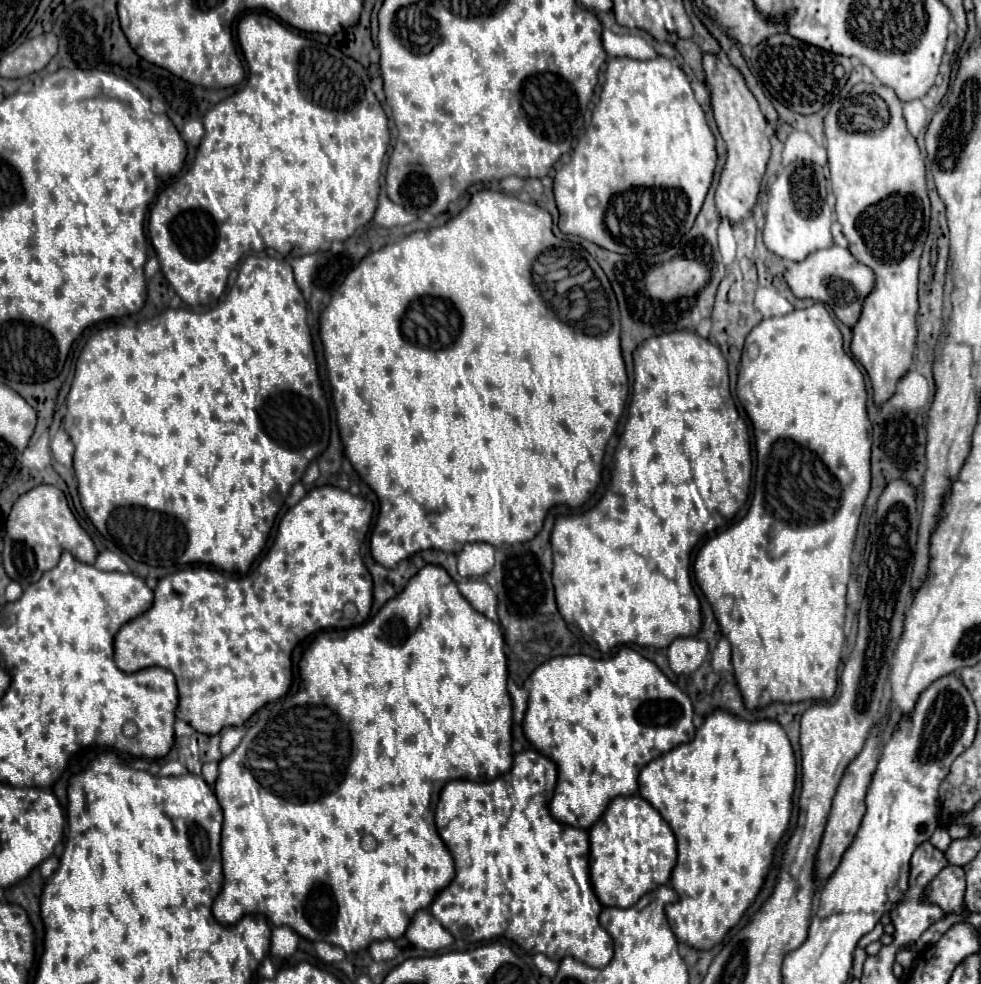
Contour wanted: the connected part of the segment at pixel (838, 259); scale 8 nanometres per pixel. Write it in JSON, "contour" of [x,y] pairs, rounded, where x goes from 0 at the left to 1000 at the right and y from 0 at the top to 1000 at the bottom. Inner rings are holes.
{"contour":[[[848,250],[848,252],[826,258],[822,264],[818,264],[818,266],[809,268],[809,272],[801,274],[801,287],[803,287],[805,295],[809,297],[809,301],[813,301],[813,303],[828,303],[830,307],[838,307],[844,311],[848,307],[848,315],[850,315],[852,323],[858,329],[862,329],[864,333],[871,333],[873,325],[877,323],[881,305],[893,289],[893,283],[885,270],[877,268],[864,256],[864,252]]]}

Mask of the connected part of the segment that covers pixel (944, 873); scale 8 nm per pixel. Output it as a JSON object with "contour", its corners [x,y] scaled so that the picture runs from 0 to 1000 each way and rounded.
{"contour":[[[964,880],[946,898],[944,917],[958,921],[964,929],[981,929],[983,925],[983,884],[979,880]]]}

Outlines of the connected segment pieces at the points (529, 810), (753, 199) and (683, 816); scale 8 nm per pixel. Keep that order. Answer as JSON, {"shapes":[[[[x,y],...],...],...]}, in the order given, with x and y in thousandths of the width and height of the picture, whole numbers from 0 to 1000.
{"shapes":[[[[534,762],[530,766],[524,766],[524,778],[520,785],[508,789],[502,795],[495,797],[485,797],[479,793],[461,793],[453,799],[451,807],[449,807],[446,817],[444,819],[444,841],[455,858],[455,862],[459,864],[463,878],[465,878],[465,892],[461,894],[461,898],[457,902],[453,902],[440,917],[438,927],[444,931],[444,935],[449,935],[449,939],[453,939],[453,943],[457,943],[457,947],[461,947],[463,953],[467,955],[475,955],[475,957],[491,957],[491,955],[504,955],[508,951],[514,951],[518,955],[524,955],[530,963],[538,965],[538,967],[552,967],[557,970],[561,976],[571,978],[577,972],[583,972],[603,984],[616,984],[624,972],[626,972],[626,959],[622,949],[612,941],[610,931],[614,927],[614,919],[610,915],[600,890],[600,874],[601,862],[599,862],[599,846],[593,841],[585,841],[585,839],[577,839],[567,835],[561,825],[559,825],[559,817],[563,815],[563,805],[567,799],[567,776],[563,776],[563,772],[559,772],[559,768],[546,764],[546,762]]],[[[720,55],[718,73],[720,73],[720,85],[724,89],[724,98],[726,98],[728,120],[730,120],[734,138],[738,140],[742,150],[742,161],[734,179],[734,187],[730,191],[730,213],[734,222],[742,224],[744,228],[754,228],[767,220],[769,209],[773,205],[775,187],[785,161],[785,144],[781,136],[783,124],[777,118],[771,100],[760,89],[756,75],[738,59],[738,55],[734,57]]],[[[728,722],[703,756],[665,772],[652,785],[650,797],[652,809],[677,829],[691,856],[691,878],[683,892],[691,917],[679,921],[683,943],[699,961],[724,965],[769,919],[785,888],[791,860],[805,841],[811,770],[803,748],[793,734],[760,734]]]]}

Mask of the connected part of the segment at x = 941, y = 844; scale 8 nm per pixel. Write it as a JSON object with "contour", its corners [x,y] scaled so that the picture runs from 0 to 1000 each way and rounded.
{"contour":[[[956,841],[956,843],[952,846],[952,850],[948,852],[948,856],[950,856],[956,864],[960,864],[960,866],[962,866],[970,854],[968,854],[968,850],[966,850],[966,846],[964,846],[962,841]]]}

